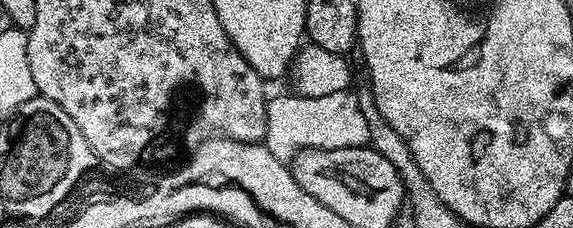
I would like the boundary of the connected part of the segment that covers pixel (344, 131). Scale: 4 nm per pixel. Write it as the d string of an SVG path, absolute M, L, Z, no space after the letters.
M351 90L334 92L331 95L302 97L290 93L273 95L267 104L266 136L264 145L278 157L289 163L300 150L333 150L365 146L369 140L369 125L361 110L360 101Z

